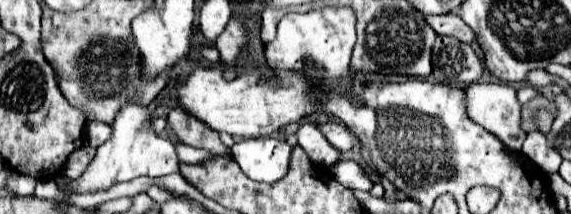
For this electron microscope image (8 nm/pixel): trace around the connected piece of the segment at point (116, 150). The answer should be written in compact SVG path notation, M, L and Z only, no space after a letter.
M128 100L112 122L112 136L106 144L102 144L96 152L96 158L88 166L88 170L78 178L70 180L72 194L84 194L94 190L106 190L116 182L126 182L138 176L166 176L178 172L178 152L172 140L160 138L148 130L152 120L152 112L146 104L138 100Z

